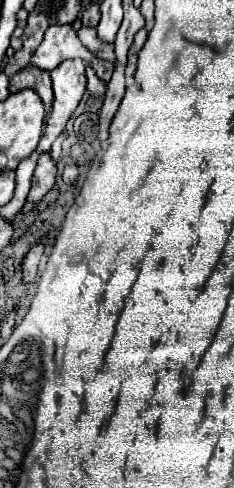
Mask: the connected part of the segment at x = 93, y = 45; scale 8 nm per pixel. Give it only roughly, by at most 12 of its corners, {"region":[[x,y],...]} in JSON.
{"region":[[82,26],[78,37],[95,56],[115,61],[114,43],[103,43],[95,28]]}

